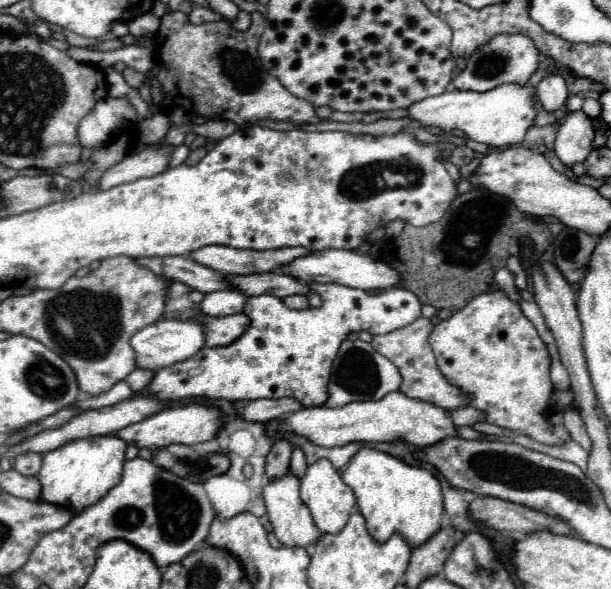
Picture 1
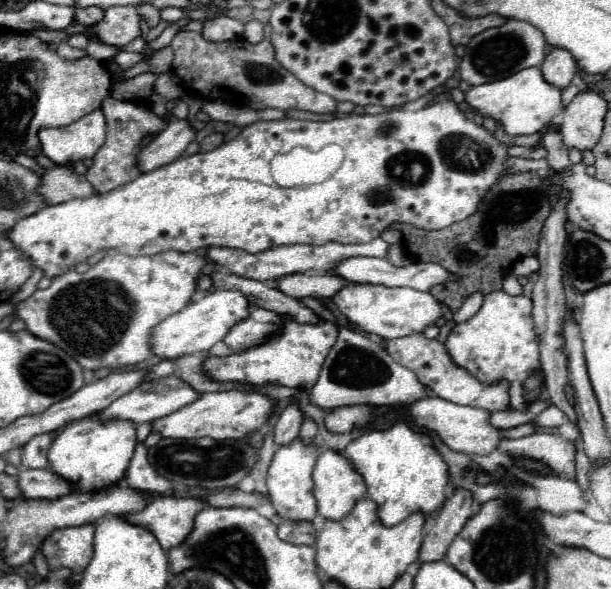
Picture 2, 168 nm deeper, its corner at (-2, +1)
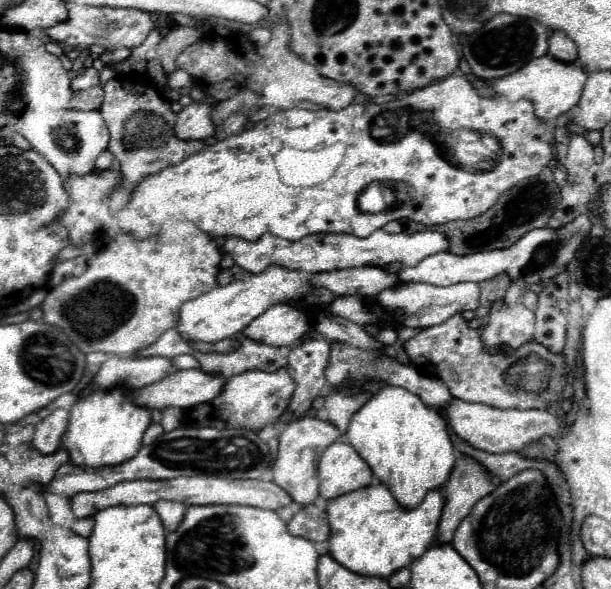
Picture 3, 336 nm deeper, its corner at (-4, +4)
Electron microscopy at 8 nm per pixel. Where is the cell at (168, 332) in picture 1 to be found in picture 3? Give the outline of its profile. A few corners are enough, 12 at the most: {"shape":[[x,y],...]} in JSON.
{"shape":[[278,265],[180,307],[190,343],[240,333],[276,303],[307,297],[304,271]]}

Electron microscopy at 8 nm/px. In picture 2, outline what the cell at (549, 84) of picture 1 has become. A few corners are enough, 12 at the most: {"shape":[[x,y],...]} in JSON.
{"shape":[[552,48],[540,70],[550,84],[566,88],[576,62],[564,48]]}

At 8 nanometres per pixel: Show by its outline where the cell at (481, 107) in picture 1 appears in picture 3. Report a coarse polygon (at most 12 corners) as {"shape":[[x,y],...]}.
{"shape":[[550,55],[490,81],[540,121],[578,103],[588,73]]}

